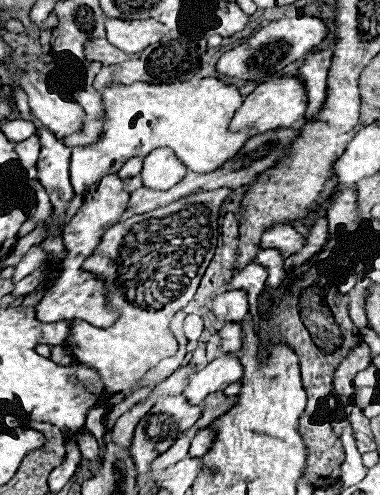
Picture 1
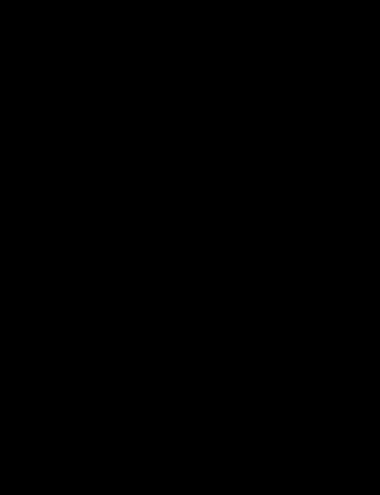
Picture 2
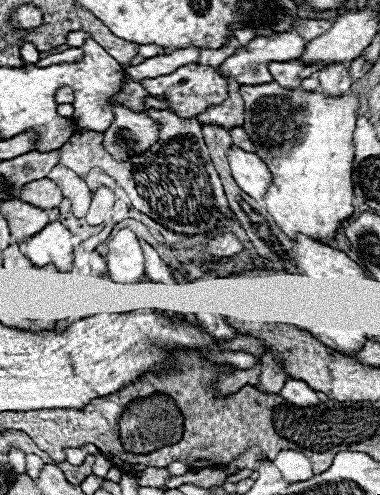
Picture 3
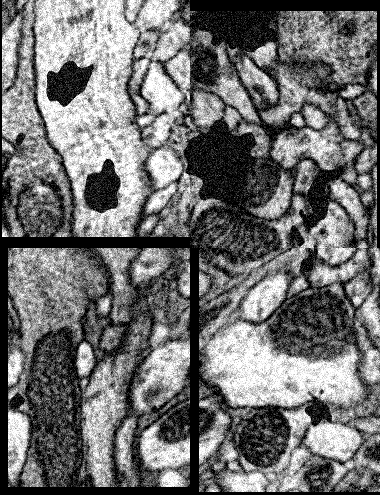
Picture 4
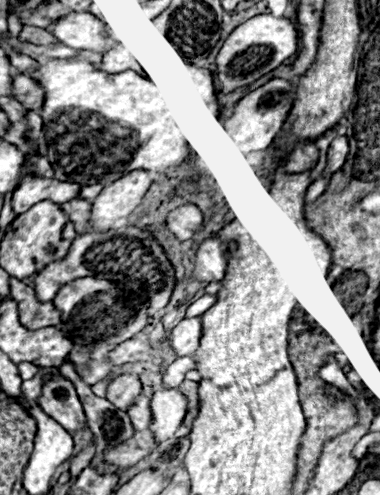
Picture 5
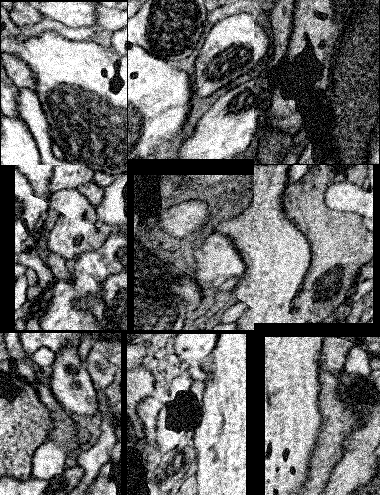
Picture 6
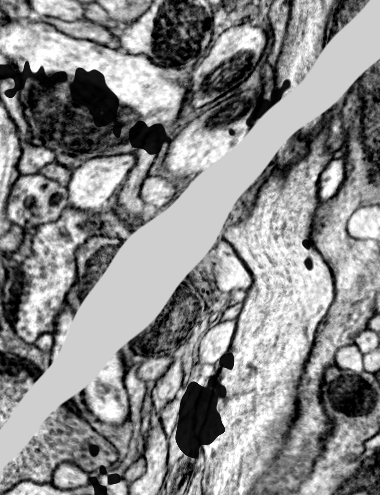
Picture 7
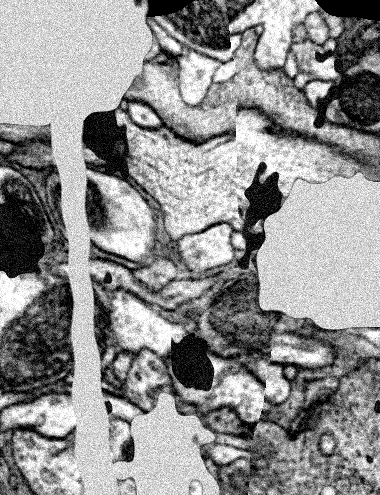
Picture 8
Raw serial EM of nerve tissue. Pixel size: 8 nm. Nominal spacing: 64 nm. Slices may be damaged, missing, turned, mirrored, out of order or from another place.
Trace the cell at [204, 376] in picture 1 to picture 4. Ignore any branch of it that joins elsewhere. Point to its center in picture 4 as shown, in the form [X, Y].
[162, 94]

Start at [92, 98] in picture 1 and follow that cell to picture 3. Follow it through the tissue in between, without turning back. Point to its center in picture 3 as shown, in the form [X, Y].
[335, 85]

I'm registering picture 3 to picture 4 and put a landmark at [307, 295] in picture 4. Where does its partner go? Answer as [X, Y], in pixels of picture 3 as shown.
[249, 125]

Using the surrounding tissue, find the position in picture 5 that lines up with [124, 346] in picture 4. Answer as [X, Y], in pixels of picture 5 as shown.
[296, 155]

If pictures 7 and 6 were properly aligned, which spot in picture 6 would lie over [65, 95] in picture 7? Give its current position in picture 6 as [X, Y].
[75, 102]

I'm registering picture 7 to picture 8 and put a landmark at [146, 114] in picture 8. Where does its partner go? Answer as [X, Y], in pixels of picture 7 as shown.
[333, 177]

